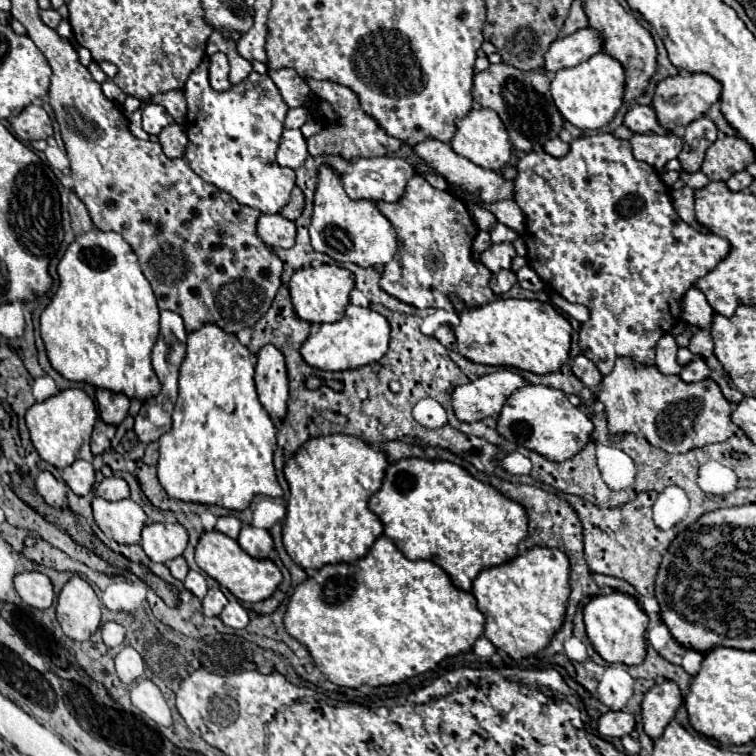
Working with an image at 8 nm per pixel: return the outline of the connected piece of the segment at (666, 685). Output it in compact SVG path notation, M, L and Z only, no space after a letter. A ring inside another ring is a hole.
M664 681L660 685L654 685L642 701L642 723L644 731L656 741L664 727L674 719L676 709L682 705L680 689L674 681Z

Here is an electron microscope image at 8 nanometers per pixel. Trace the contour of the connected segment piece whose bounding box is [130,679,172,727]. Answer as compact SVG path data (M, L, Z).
M150 679L138 681L132 687L130 697L132 697L132 705L138 707L142 713L146 713L152 721L156 721L158 725L164 725L164 727L172 725L170 707L168 707L166 699L162 697L160 689Z

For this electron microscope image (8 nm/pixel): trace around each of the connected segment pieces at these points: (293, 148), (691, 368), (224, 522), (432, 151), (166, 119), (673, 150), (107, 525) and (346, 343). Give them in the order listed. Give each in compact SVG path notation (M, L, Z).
M286 129L282 135L282 143L278 149L278 165L298 169L308 159L306 139L300 129Z
M694 359L694 361L690 361L688 365L684 365L680 377L682 377L686 383L704 381L704 379L710 377L710 369L708 369L708 365L706 365L702 359Z
M228 515L228 517L218 517L214 529L224 533L224 535L228 535L228 537L232 537L232 539L236 539L238 533L240 533L240 527L242 527L242 523L236 517Z
M426 137L424 141L416 143L414 147L414 155L426 163L428 167L432 167L438 175L442 175L448 183L460 187L462 191L474 195L478 201L482 203L496 203L496 201L504 201L504 199L512 199L514 197L514 181L506 179L504 175L496 173L496 171L488 171L488 169L480 169L478 165L474 165L472 161L456 155L452 151L452 147L448 143L442 143L438 139L432 139L432 137Z
M146 103L144 111L142 111L142 127L144 131L148 131L150 135L158 135L164 127L172 125L174 119L170 117L170 113L156 103Z
M634 133L630 139L634 157L638 161L644 161L652 165L654 169L662 169L670 159L676 159L680 153L682 139L678 135L668 135L668 137L656 137L654 133Z
M94 497L92 511L96 525L104 531L106 537L112 537L120 545L132 545L140 541L146 513L132 499L106 501L102 497Z
M348 305L344 317L336 323L322 323L320 329L306 339L300 353L304 361L308 361L308 365L312 367L340 371L340 369L352 369L380 361L388 351L388 343L390 343L390 325L380 313L372 309Z

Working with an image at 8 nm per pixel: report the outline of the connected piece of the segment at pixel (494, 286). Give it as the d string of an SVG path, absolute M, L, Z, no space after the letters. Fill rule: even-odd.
M504 269L504 271L492 275L492 279L490 279L490 289L494 291L494 295L500 295L500 293L510 291L510 287L512 287L514 283L516 283L516 275L514 275L510 269Z

